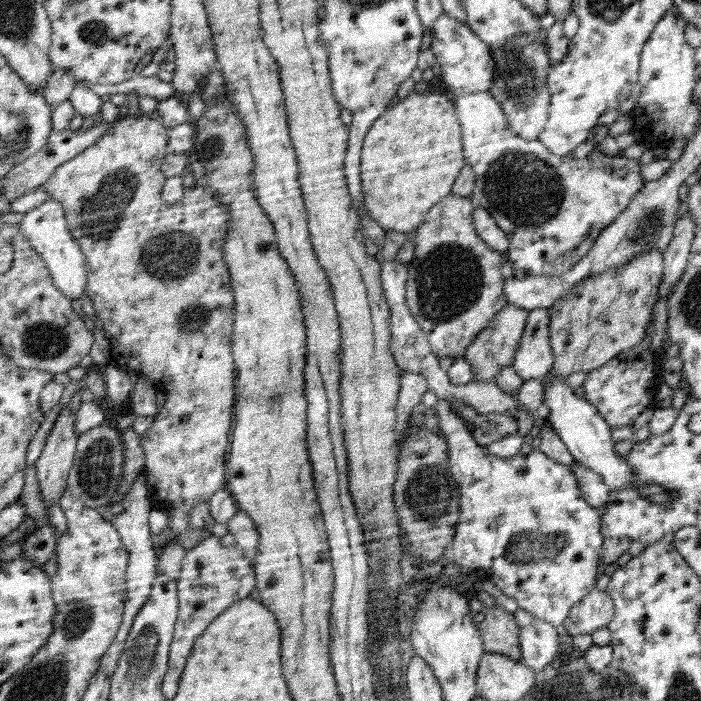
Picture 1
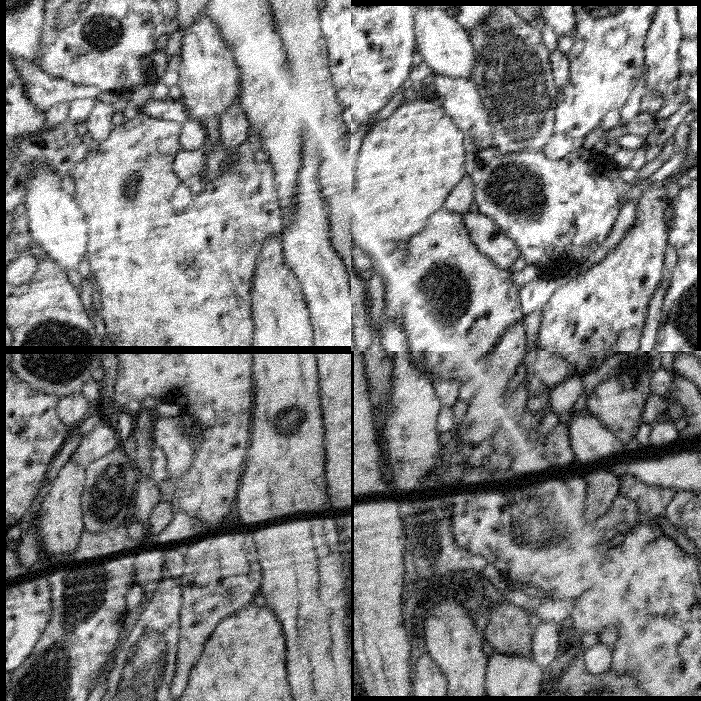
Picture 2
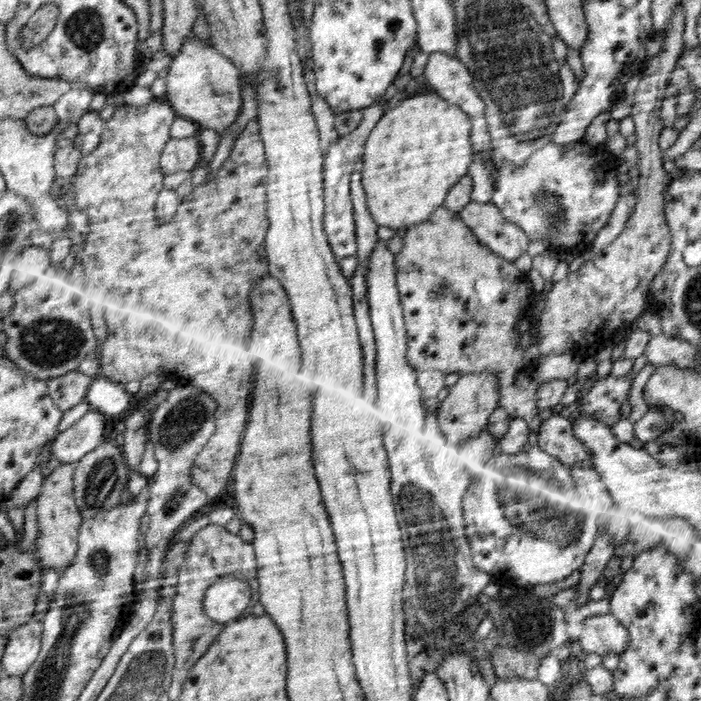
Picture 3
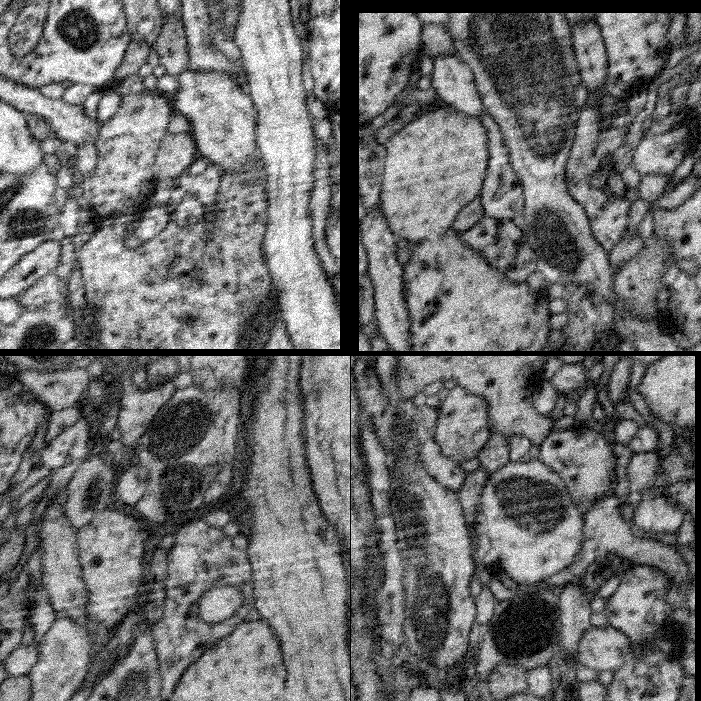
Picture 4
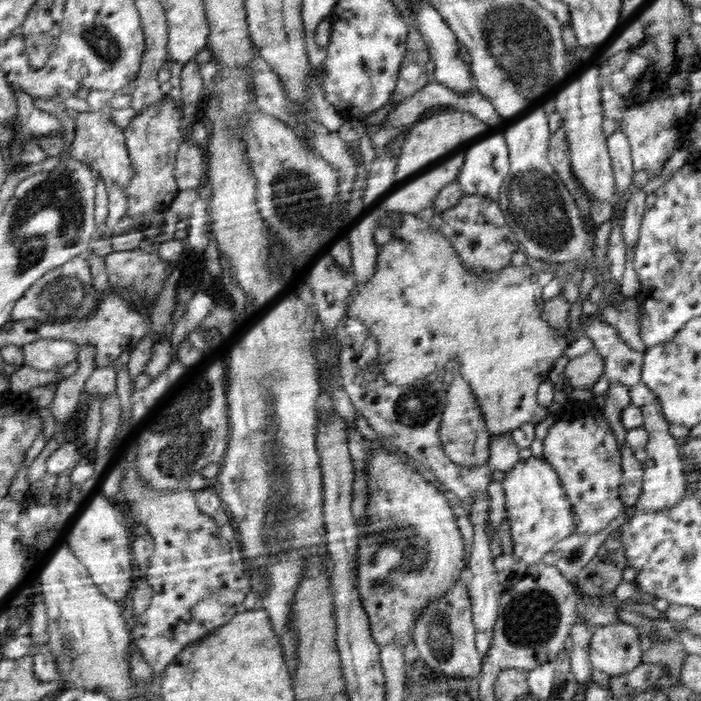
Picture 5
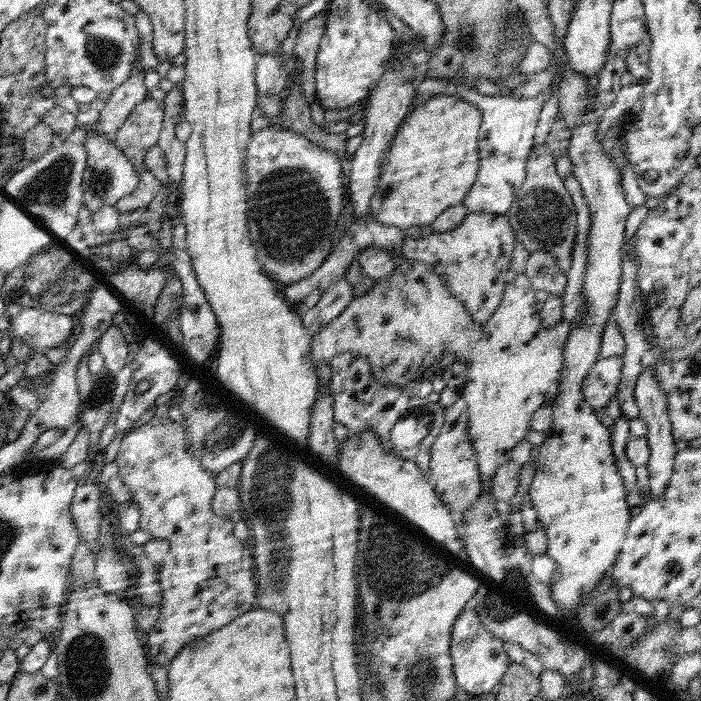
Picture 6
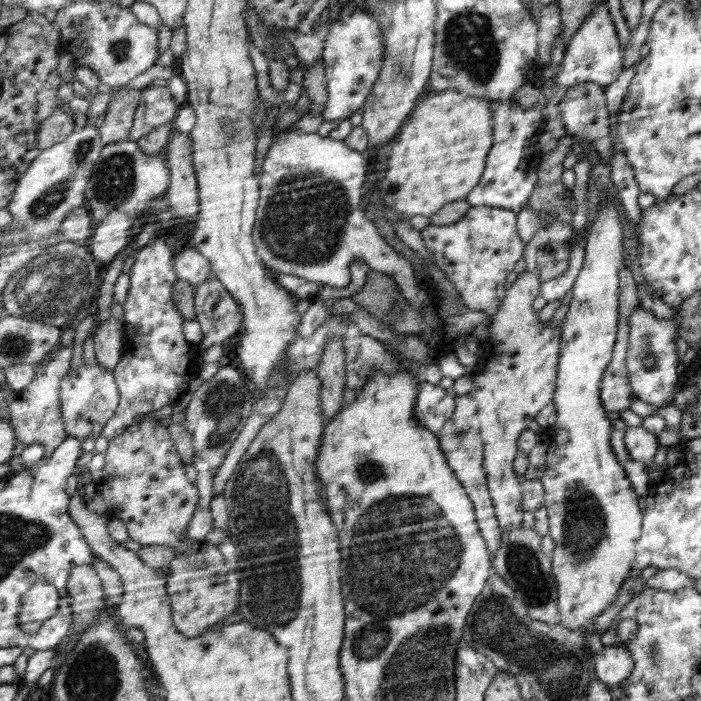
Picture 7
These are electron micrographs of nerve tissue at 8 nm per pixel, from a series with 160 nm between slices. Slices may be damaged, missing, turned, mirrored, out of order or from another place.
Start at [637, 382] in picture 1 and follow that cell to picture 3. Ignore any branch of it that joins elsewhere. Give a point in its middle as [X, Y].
[603, 401]

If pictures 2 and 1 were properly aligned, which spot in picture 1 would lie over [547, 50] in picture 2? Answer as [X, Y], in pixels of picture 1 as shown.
[553, 44]

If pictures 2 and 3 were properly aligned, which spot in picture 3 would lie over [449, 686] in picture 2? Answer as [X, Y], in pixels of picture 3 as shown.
[450, 698]

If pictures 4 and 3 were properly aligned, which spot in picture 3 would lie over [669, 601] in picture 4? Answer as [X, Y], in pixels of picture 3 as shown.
[681, 598]

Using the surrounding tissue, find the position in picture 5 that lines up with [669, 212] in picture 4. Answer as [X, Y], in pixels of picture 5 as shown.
[654, 192]

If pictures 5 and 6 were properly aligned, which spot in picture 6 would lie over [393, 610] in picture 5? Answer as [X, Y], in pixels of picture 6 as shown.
[408, 602]

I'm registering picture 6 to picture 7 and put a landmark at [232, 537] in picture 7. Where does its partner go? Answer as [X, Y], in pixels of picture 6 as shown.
[243, 523]

